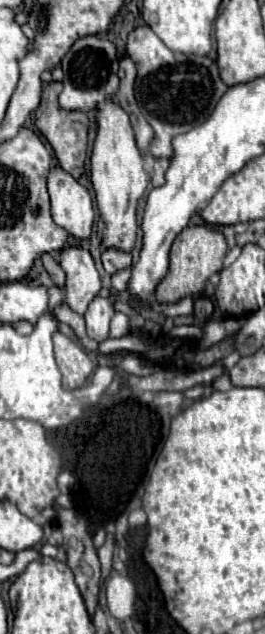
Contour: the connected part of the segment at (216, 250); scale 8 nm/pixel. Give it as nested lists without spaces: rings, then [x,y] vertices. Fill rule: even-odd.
[[[206,225],[186,227],[172,243],[170,269],[168,269],[166,277],[156,287],[156,299],[160,303],[176,303],[186,295],[194,295],[194,293],[204,291],[208,277],[222,269],[222,261],[224,261],[226,251],[228,251],[228,245],[226,245],[224,235],[220,231],[210,229]]]

